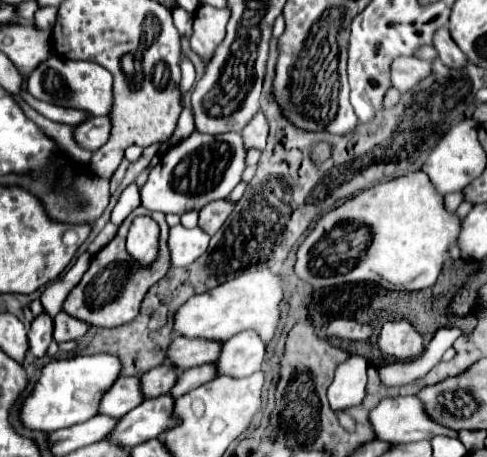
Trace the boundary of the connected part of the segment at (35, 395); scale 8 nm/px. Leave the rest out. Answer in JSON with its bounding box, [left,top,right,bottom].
[20,355,120,433]

